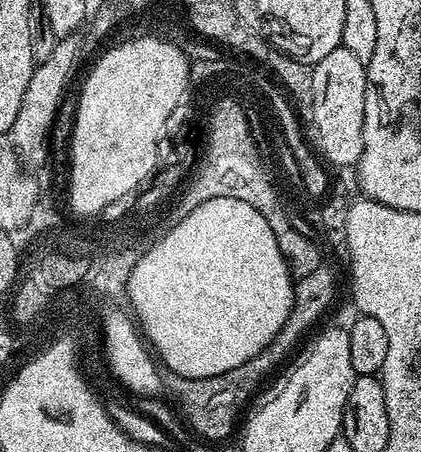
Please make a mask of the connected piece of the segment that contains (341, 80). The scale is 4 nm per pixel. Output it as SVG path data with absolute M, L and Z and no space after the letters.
M340 46L332 49L328 57L313 64L310 76L312 97L308 101L308 107L310 119L314 122L313 146L331 168L332 166L353 168L364 149L366 65L353 53L348 53L348 49Z

